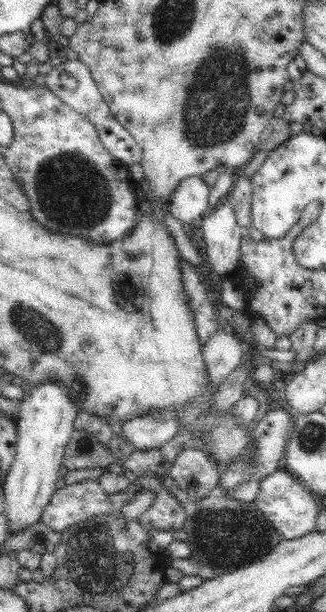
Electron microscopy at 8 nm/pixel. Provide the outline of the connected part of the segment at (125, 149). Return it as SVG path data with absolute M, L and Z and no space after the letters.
M56 60L53 69L45 76L46 86L57 96L63 103L74 107L79 113L83 113L90 119L99 134L99 139L111 152L111 155L125 165L140 164L142 161L142 150L136 139L127 131L110 110L109 104L99 91L96 81L91 75L90 69L83 62L77 60Z

